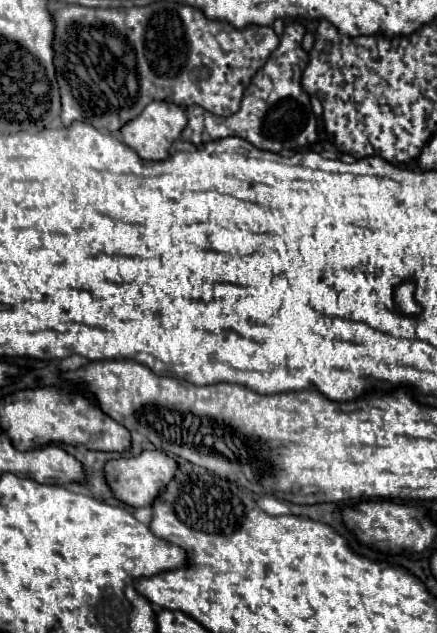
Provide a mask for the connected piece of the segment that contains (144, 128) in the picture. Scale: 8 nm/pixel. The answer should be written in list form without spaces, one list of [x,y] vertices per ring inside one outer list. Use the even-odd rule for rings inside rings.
[[[152,101],[150,105],[146,105],[146,109],[138,117],[134,117],[126,125],[122,125],[120,135],[122,135],[122,141],[130,149],[134,149],[142,159],[162,161],[168,157],[168,149],[170,149],[172,141],[178,139],[178,135],[182,133],[184,127],[186,127],[186,113],[180,105],[168,103],[168,101]]]

